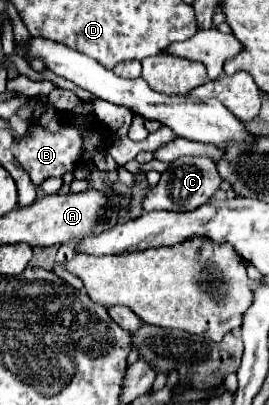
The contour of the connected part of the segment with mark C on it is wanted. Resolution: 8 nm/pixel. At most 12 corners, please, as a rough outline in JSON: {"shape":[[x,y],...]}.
{"shape":[[179,157],[155,187],[143,211],[189,211],[221,185],[209,157]]}

